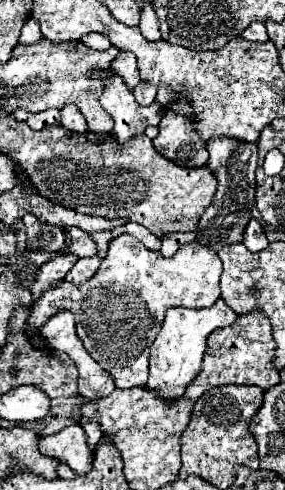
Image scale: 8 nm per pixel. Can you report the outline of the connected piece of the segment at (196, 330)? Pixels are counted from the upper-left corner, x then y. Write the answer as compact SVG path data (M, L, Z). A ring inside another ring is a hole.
M217 300L211 308L171 308L167 310L163 328L151 346L151 360L149 360L149 382L147 388L155 390L165 400L177 400L185 394L185 388L191 380L197 378L201 370L201 360L205 354L207 336L213 330L231 326L237 314L225 304L225 300Z

